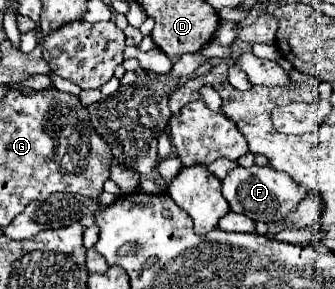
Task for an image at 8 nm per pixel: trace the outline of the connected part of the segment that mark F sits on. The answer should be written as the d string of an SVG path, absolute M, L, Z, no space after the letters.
M236 166L230 174L222 180L222 194L230 204L232 212L246 214L252 220L260 220L266 224L278 224L290 210L294 210L300 200L306 196L306 190L298 186L288 174L276 172L270 166Z

